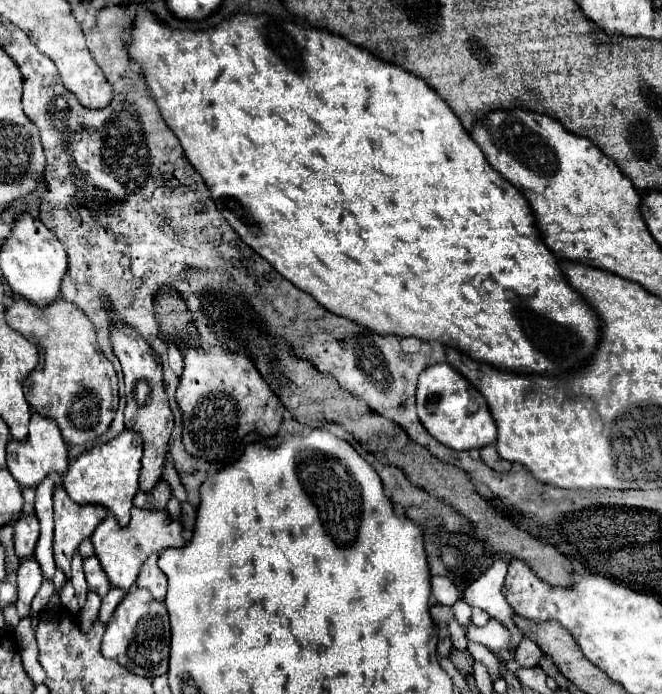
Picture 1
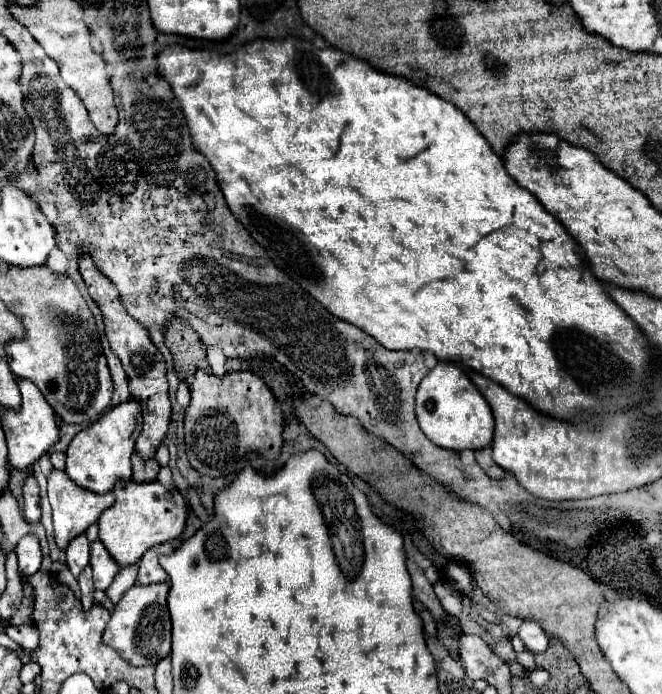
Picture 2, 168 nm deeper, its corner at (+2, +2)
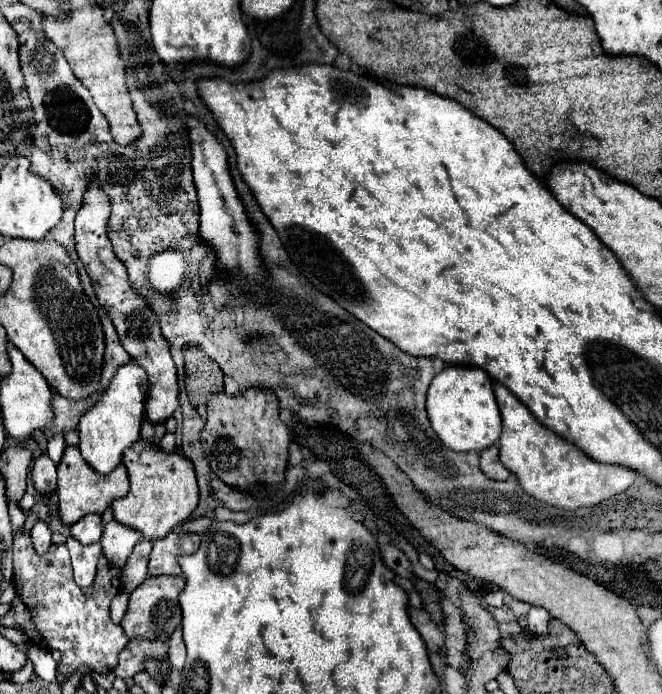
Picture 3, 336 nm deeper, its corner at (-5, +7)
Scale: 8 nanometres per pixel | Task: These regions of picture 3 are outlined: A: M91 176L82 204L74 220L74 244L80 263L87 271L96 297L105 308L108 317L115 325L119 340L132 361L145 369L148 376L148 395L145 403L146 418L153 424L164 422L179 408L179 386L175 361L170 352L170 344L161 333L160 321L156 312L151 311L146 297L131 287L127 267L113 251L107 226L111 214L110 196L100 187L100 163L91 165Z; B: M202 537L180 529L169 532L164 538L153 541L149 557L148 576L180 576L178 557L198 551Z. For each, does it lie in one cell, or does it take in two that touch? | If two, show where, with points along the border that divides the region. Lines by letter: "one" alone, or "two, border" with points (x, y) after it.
A: one
B: one

